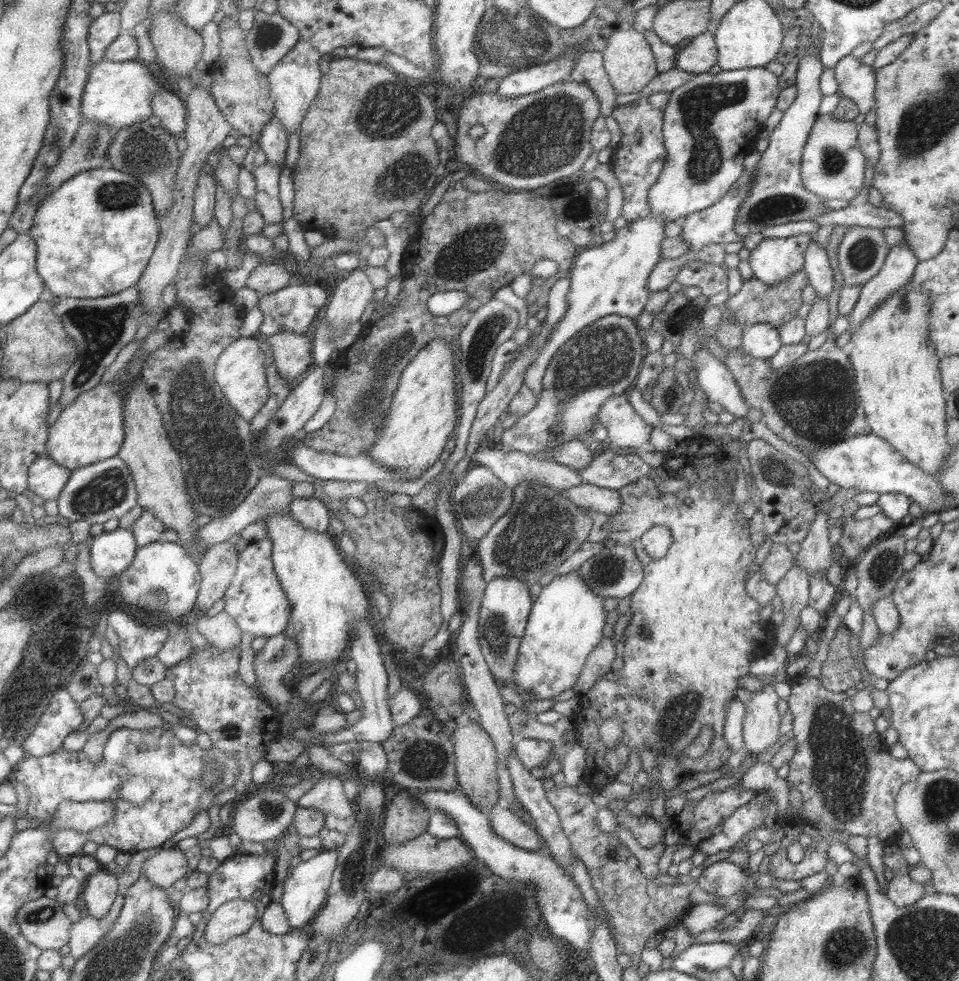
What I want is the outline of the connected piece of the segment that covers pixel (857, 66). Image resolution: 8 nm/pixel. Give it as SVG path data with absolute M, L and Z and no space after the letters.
M845 55L832 69L837 89L842 92L844 98L857 104L861 114L865 114L871 107L875 108L875 75L869 65L862 64L858 58L851 55Z

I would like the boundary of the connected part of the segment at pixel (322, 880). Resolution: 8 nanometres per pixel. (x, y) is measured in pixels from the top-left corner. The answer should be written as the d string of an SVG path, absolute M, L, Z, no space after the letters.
M320 850L318 854L308 860L295 862L295 866L287 874L280 903L287 915L291 929L306 928L314 915L320 911L330 885L332 872L336 867L337 853L337 850Z

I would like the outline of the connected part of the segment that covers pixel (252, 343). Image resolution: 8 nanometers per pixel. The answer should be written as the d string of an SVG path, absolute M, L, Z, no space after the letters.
M249 337L241 338L229 346L220 356L216 366L217 382L222 386L229 402L237 409L237 412L240 412L241 416L250 423L270 395L265 366L267 360L264 344L257 341L257 337Z

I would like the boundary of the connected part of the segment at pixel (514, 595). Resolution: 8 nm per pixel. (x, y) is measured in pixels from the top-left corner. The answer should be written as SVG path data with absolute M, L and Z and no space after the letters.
M494 578L486 583L478 614L478 639L486 665L496 682L513 681L513 669L518 646L526 627L526 620L533 602L528 593L529 585L518 578Z

